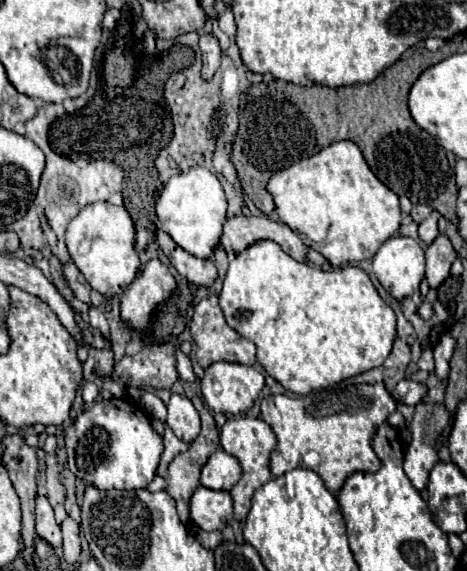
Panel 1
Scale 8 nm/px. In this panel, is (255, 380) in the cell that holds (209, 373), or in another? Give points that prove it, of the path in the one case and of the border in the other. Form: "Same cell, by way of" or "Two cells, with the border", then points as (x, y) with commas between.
Same cell, by way of (251, 375)

